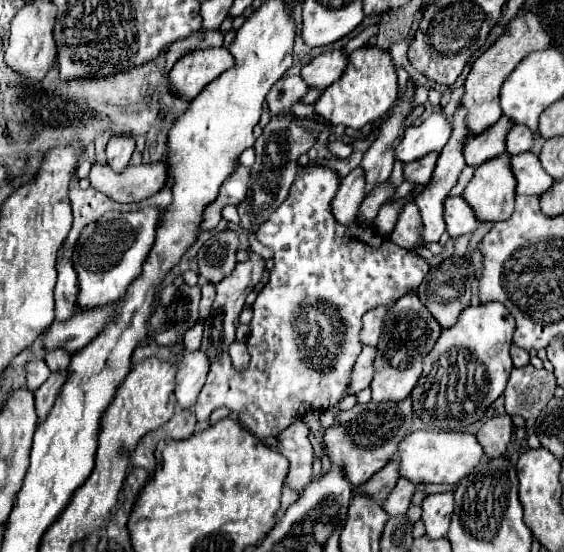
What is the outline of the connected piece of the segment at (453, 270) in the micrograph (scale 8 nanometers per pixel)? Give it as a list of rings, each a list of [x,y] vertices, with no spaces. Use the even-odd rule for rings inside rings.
[[[451,257],[447,261],[443,261],[439,267],[429,269],[427,277],[423,279],[423,283],[419,285],[417,293],[419,299],[425,303],[425,307],[431,311],[431,315],[435,317],[435,321],[447,329],[457,321],[457,315],[469,307],[469,297],[471,297],[471,283],[475,281],[475,271],[473,265],[469,261],[465,261],[463,257]]]

